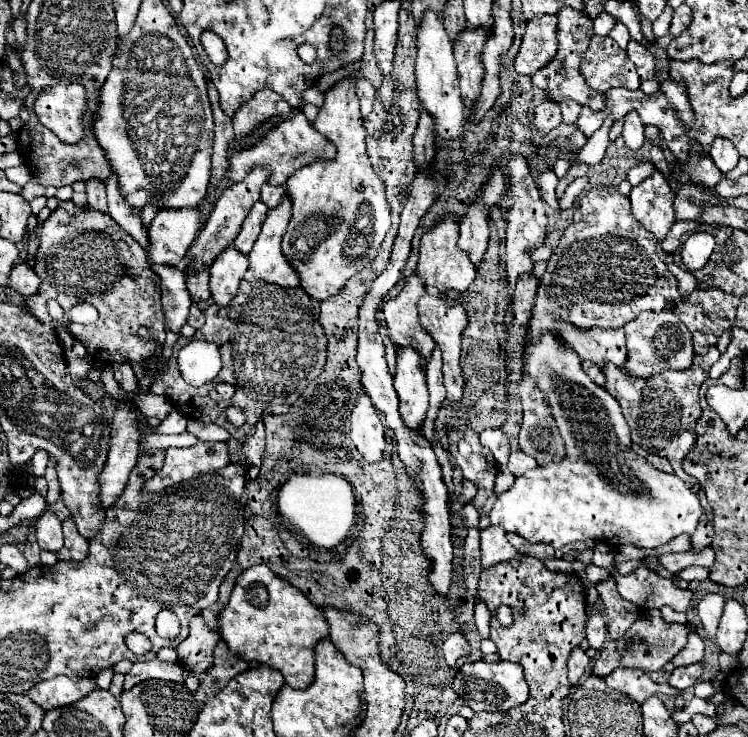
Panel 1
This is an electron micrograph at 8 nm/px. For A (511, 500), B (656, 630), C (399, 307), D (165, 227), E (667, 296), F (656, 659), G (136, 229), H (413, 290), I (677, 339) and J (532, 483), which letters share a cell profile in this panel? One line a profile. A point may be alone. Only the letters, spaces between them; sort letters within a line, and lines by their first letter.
A J
B F
C H
D
E
G
I

